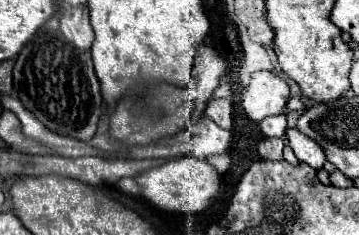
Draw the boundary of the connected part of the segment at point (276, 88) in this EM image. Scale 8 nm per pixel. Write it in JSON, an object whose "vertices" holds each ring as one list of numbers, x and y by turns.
{"vertices":[[258,71,242,99,242,105,250,119,262,121,272,115,282,115,290,99,290,85,276,73]]}

